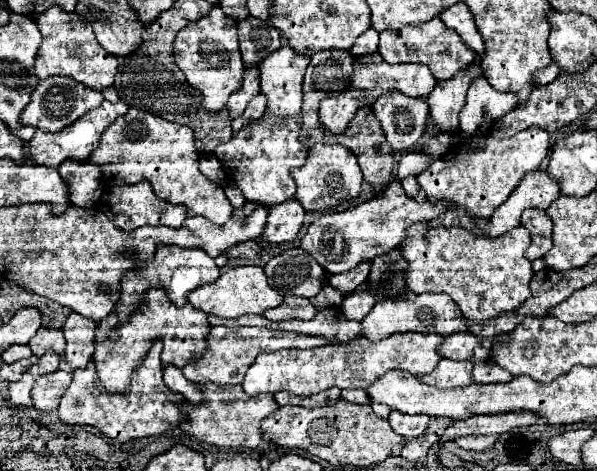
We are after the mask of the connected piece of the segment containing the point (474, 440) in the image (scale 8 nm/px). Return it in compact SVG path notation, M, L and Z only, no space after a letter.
M466 436L466 438L458 438L454 442L464 450L488 450L494 446L496 440L498 440L498 436Z

